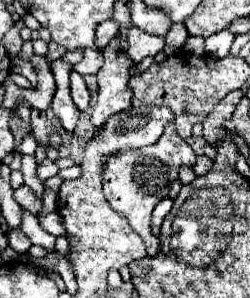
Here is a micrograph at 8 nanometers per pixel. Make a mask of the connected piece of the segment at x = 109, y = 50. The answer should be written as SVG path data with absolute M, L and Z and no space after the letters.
M117 37L105 47L103 55L105 55L105 65L97 73L99 97L91 113L91 123L95 127L101 127L111 115L129 109L133 99L127 81L129 81L129 67L133 67L135 63L129 61L127 53L119 49Z

